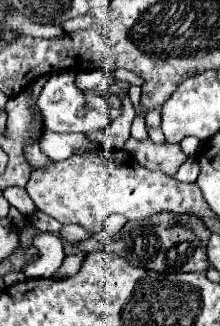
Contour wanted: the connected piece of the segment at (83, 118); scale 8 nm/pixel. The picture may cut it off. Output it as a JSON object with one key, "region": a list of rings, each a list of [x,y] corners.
{"region":[[[72,70],[68,72],[56,72],[48,78],[48,82],[44,84],[40,96],[38,96],[38,108],[44,116],[44,128],[56,134],[66,134],[66,132],[92,132],[92,130],[102,130],[106,128],[112,120],[108,118],[108,114],[104,116],[102,112],[88,112],[86,110],[86,102],[84,102],[84,94],[82,90],[76,88],[74,84],[76,74]]]}

